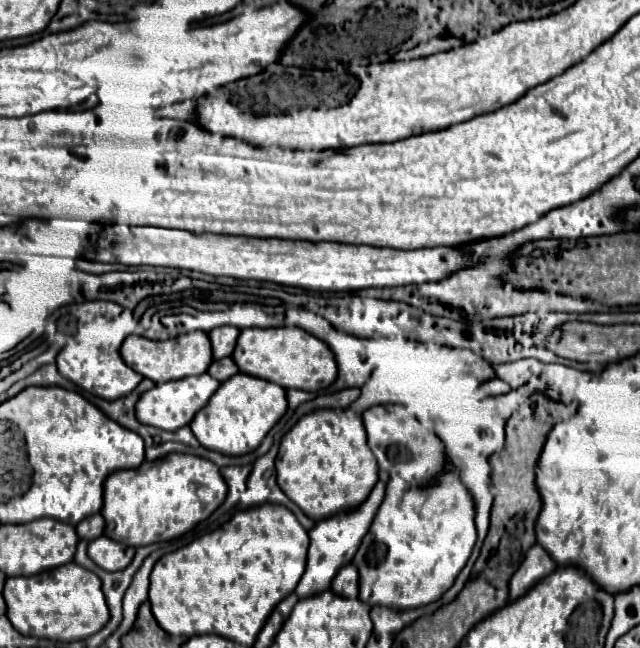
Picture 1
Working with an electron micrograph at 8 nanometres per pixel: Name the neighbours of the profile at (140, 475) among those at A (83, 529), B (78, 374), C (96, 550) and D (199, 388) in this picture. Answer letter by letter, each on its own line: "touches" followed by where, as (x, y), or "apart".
A: touches (104, 522)
B: apart
C: touches (119, 541)
D: apart

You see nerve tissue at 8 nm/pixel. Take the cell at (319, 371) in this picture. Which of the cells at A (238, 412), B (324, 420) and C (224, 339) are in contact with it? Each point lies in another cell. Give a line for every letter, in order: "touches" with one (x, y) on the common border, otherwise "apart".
A: touches (262, 378)
B: apart
C: touches (236, 343)

